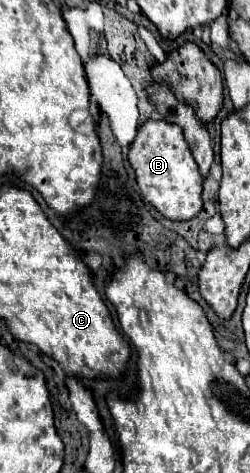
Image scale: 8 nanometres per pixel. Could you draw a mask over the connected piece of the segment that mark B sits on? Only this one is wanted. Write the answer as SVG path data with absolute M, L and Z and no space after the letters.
M147 120L129 148L129 162L135 170L137 186L143 198L169 220L189 220L199 214L203 206L203 178L199 166L183 138L177 124L165 120Z

